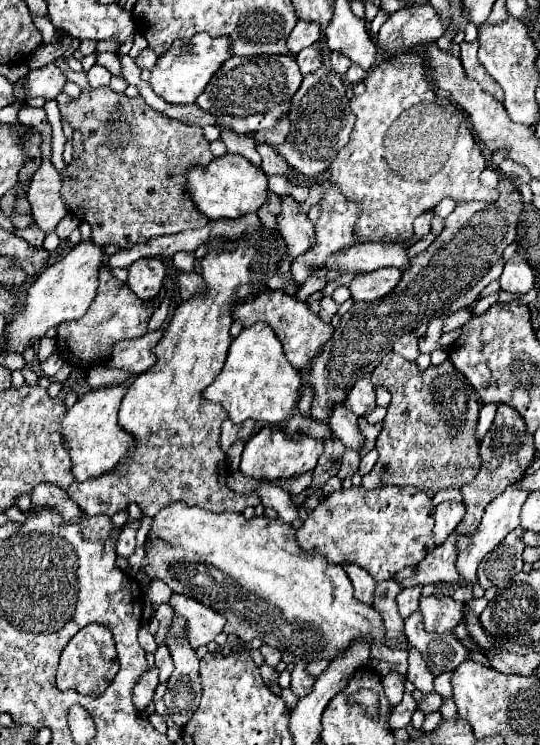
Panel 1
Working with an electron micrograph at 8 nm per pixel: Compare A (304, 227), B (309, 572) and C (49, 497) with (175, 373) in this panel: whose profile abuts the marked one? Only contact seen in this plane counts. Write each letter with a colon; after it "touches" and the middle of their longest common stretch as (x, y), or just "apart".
A: touches (287, 245)
B: touches (198, 506)
C: touches (74, 502)

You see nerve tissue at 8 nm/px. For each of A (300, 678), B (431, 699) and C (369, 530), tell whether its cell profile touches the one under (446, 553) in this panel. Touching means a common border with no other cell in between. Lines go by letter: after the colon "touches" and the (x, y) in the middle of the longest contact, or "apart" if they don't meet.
A: apart
B: apart
C: touches (424, 557)

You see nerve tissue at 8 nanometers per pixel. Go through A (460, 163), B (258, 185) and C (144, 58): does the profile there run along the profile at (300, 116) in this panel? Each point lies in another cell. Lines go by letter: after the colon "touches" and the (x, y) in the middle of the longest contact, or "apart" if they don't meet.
A: touches (349, 134)
B: apart
C: apart

